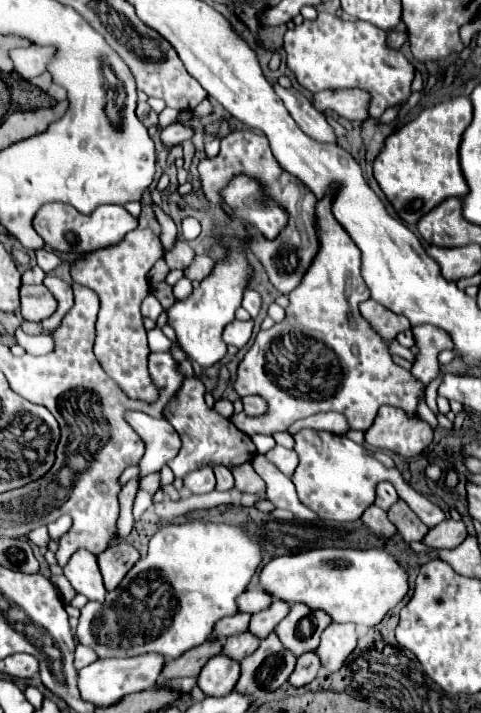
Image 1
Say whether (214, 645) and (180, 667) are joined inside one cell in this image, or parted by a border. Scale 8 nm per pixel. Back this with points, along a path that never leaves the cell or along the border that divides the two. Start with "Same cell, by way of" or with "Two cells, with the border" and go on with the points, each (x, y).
Same cell, by way of (197, 654)

